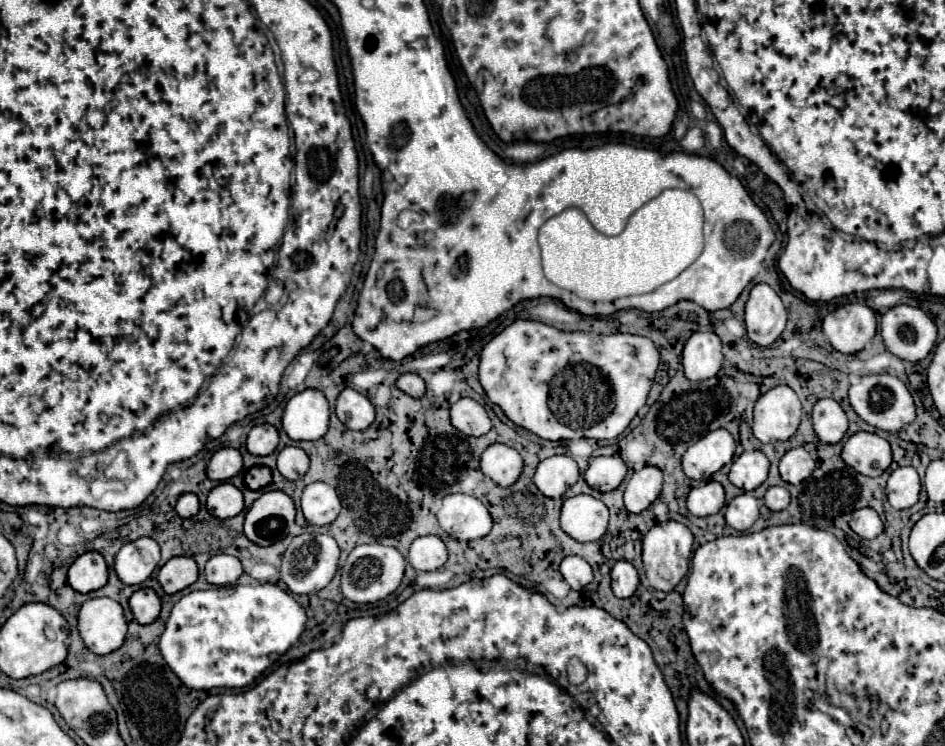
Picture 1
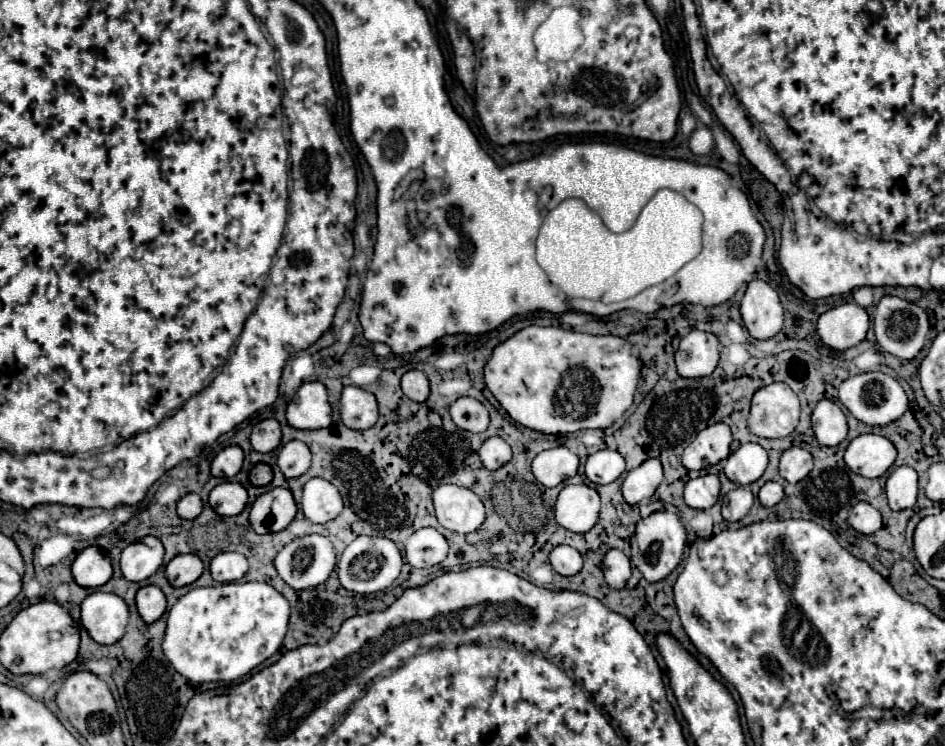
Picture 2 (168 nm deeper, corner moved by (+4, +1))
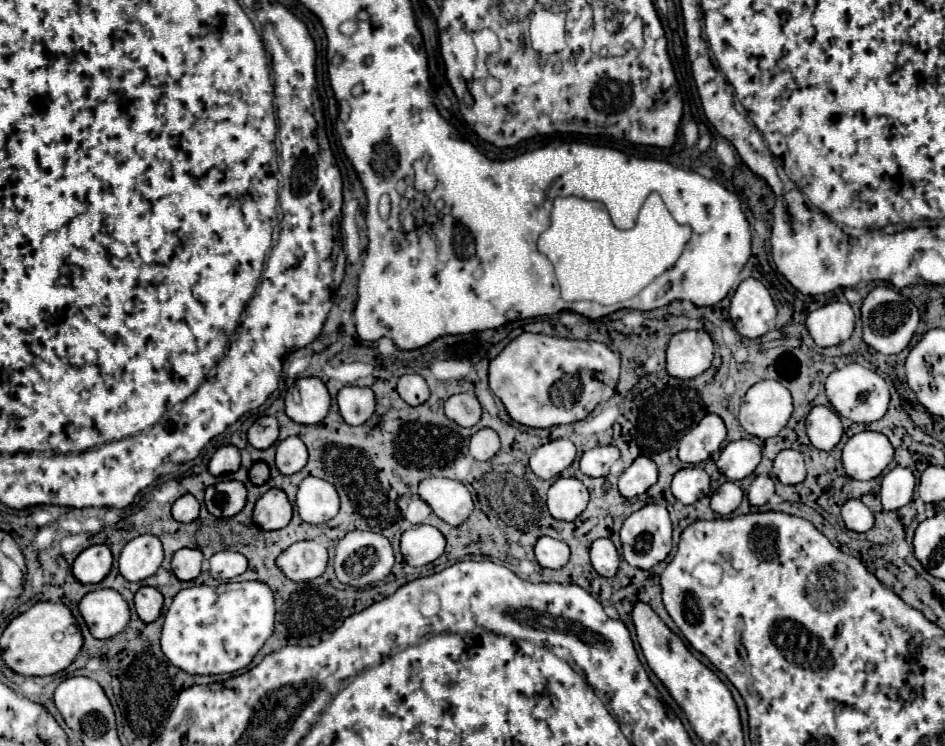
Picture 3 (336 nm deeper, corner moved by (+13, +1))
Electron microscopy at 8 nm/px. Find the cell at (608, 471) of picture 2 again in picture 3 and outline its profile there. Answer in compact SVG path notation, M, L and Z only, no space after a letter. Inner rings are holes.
M598 446L582 454L580 458L580 470L582 474L590 478L608 476L612 464L620 458L620 452L616 446Z

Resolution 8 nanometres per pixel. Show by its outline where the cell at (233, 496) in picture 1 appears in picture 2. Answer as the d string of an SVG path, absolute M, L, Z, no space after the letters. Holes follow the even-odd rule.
M223 482L209 494L211 508L221 516L237 516L247 504L247 490L237 482Z

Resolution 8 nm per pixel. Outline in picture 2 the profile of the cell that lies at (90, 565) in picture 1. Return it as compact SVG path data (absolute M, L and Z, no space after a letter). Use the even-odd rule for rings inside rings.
M99 546L85 548L73 562L73 578L83 588L99 588L107 584L111 574L111 556Z

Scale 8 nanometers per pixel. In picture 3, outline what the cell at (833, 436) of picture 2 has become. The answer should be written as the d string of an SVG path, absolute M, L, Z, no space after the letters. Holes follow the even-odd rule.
M814 406L806 416L806 432L818 450L832 450L842 436L842 424L838 414L826 406Z

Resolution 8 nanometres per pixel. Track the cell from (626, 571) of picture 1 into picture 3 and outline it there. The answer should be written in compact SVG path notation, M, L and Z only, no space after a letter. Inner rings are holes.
M600 538L590 546L590 560L594 570L604 578L616 576L620 566L620 556L616 552L616 546L608 538Z

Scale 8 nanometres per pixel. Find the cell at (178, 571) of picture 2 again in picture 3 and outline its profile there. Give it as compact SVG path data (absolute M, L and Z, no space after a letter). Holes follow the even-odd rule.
M182 548L172 556L172 572L178 580L194 580L200 574L202 552L192 548Z

